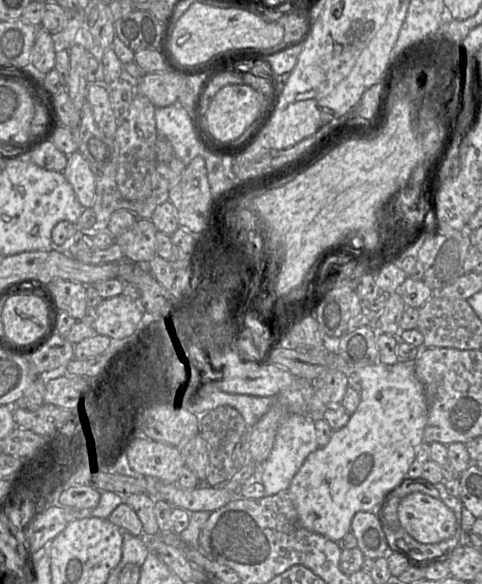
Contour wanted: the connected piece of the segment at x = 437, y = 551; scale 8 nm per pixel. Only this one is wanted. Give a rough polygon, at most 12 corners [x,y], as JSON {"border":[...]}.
{"border":[[400,525],[389,551],[408,559],[431,559],[452,551],[452,542],[417,542]]}

